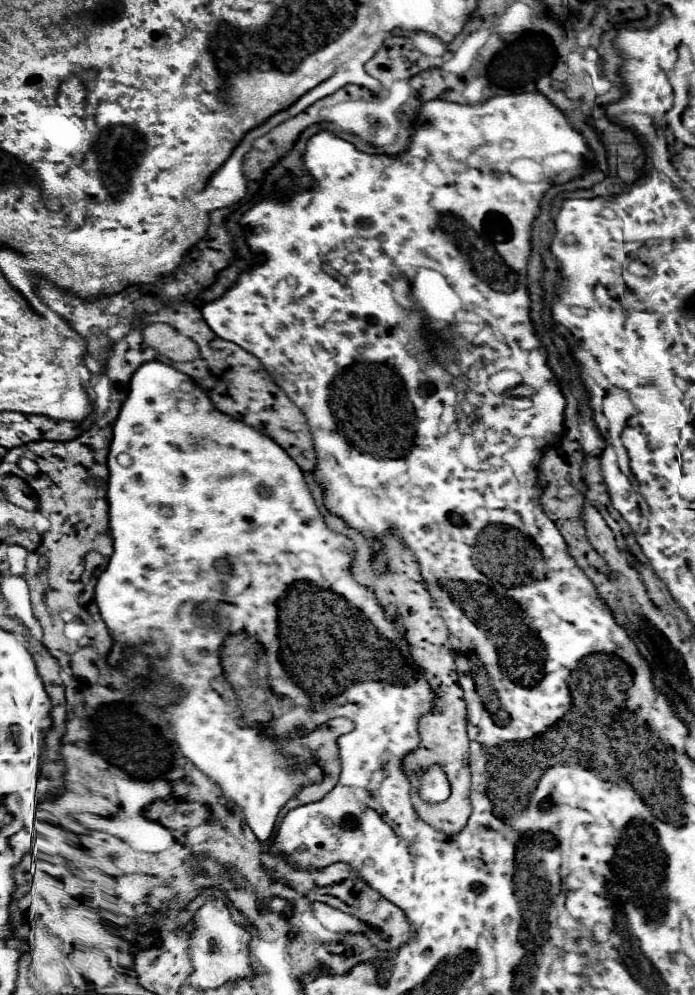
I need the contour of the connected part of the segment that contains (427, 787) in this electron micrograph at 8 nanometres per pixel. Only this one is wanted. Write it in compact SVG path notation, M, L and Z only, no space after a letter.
M433 764L427 770L421 772L421 786L419 786L419 794L425 802L439 802L439 800L447 800L451 796L451 786L447 780L447 774L443 772L441 766Z

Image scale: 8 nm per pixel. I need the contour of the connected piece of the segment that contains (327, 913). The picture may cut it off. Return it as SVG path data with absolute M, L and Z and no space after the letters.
M313 906L313 914L331 932L369 934L369 926L361 926L357 918L349 918L349 914L341 914L341 910L333 910L331 906Z

